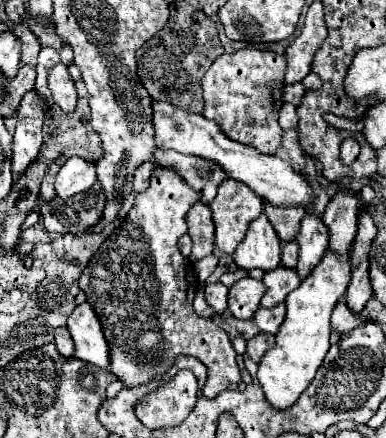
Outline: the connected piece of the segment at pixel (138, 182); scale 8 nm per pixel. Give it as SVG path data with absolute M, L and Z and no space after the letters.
M149 158L145 164L139 166L139 170L135 172L135 178L133 178L133 192L143 192L147 190L149 186L149 180L151 180L151 172L153 172L153 158Z

